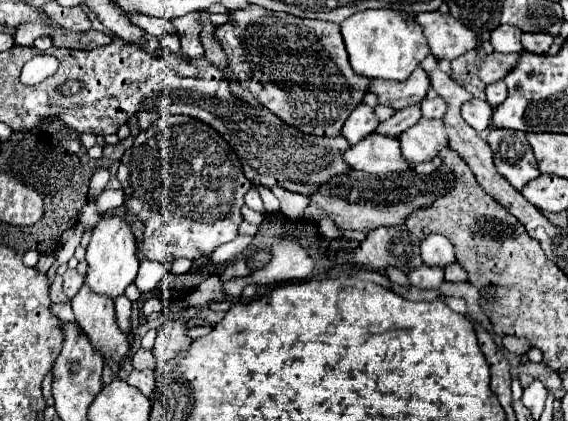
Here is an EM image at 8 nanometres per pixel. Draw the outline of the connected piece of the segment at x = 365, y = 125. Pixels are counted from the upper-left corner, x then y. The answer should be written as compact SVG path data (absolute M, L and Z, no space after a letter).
M360 104L360 106L348 116L348 120L344 122L344 126L342 126L342 136L344 136L350 144L360 142L366 134L372 134L378 124L380 124L380 122L376 120L374 110L372 110L370 106L366 106L366 104Z

